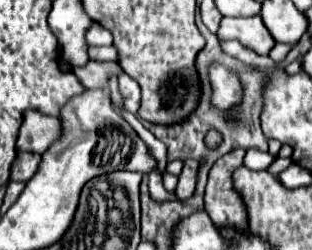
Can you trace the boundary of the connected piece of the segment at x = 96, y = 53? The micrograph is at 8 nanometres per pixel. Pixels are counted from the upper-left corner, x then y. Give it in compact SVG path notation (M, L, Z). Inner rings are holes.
M89 47L91 59L105 59L105 61L119 61L115 47Z

